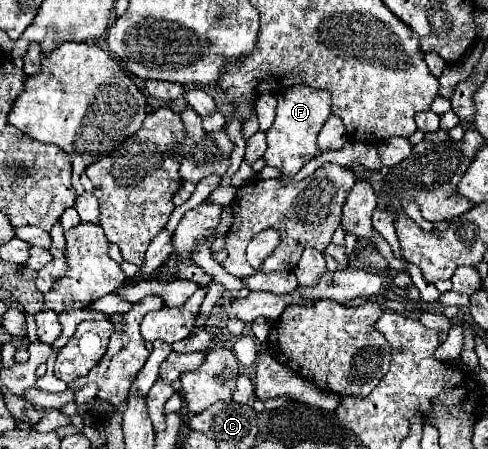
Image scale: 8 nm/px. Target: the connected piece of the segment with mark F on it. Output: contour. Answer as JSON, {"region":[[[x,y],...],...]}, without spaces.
{"region":[[[295,85],[279,93],[277,115],[267,129],[267,151],[263,155],[265,165],[279,169],[283,175],[293,177],[309,159],[317,155],[317,135],[331,115],[331,97],[323,89],[311,89],[309,85]]]}

